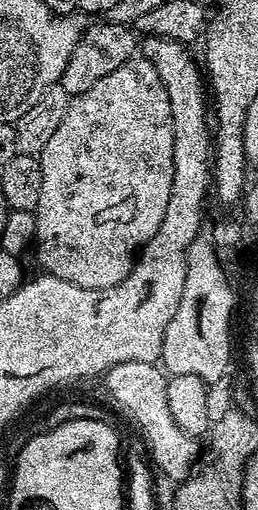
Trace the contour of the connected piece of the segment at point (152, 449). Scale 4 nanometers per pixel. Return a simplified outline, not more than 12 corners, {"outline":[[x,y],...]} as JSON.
{"outline":[[126,361],[108,391],[140,426],[151,462],[175,481],[197,462],[197,440],[170,417],[156,363]]}

